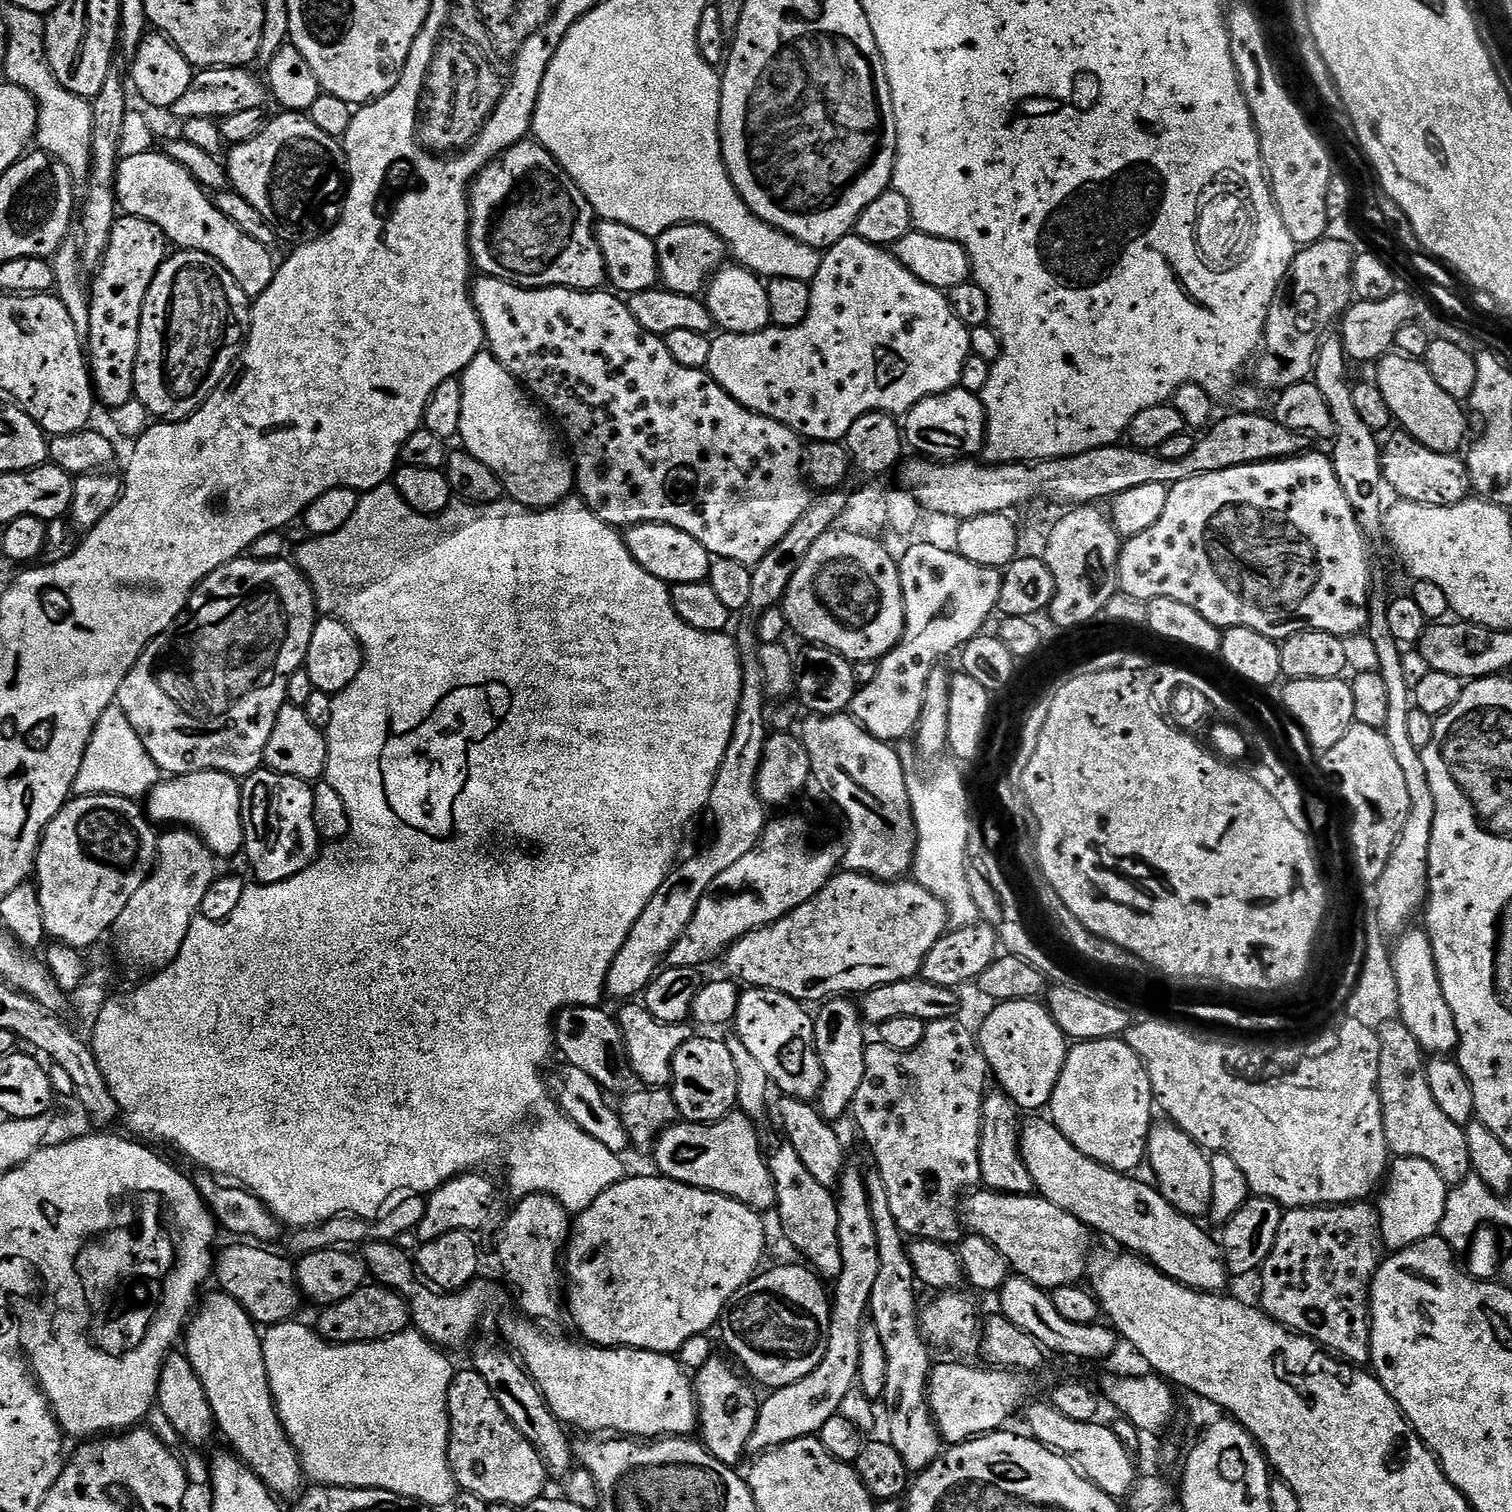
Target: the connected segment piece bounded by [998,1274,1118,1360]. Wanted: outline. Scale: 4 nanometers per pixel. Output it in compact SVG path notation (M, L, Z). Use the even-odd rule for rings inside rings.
M1009 1275L1008 1280L1000 1288L998 1299L1000 1299L999 1311L1002 1315L1010 1322L1014 1322L1014 1326L1018 1326L1019 1330L1024 1330L1026 1334L1036 1339L1045 1353L1053 1352L1056 1356L1073 1356L1076 1360L1104 1360L1116 1352L1118 1333L1115 1328L1104 1322L1095 1324L1066 1322L1066 1318L1062 1318L1062 1314L1058 1314L1058 1310L1054 1310L1051 1295L1045 1289L1034 1286L1034 1282L1030 1282L1024 1276Z

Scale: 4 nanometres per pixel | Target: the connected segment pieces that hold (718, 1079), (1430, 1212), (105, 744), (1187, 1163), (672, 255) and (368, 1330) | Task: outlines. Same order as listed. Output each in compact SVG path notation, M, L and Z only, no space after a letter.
M693 1035L674 1054L672 1063L672 1082L670 1091L674 1102L678 1106L681 1117L690 1124L715 1124L724 1119L737 1107L738 1098L738 1073L734 1070L734 1058L730 1058L730 1050L723 1039L711 1040L708 1036Z
M1405 1156L1393 1159L1379 1193L1378 1236L1383 1247L1399 1250L1417 1244L1428 1236L1437 1235L1449 1191L1450 1186L1444 1181L1442 1174L1438 1174L1434 1166L1430 1166L1430 1162Z
M111 704L102 718L98 718L98 726L94 726L94 734L82 758L82 767L78 769L78 778L74 778L73 793L76 796L124 796L127 800L136 800L147 797L161 779L161 770L154 758L146 754L146 746L142 746L138 730L130 726L130 718L122 714L119 704Z
M1167 1118L1157 1119L1148 1132L1146 1164L1152 1167L1156 1175L1155 1187L1159 1188L1162 1198L1174 1206L1174 1210L1193 1218L1200 1218L1200 1215L1203 1217L1207 1213L1213 1196L1212 1162L1204 1149L1193 1142L1190 1134L1186 1134Z
M679 224L655 237L655 241L660 267L659 283L674 294L700 296L712 277L725 267L730 256L728 243L710 230L710 226L701 224Z
M375 1282L365 1283L363 1288L354 1290L350 1298L327 1305L321 1312L324 1313L321 1314L320 1321L314 1324L314 1328L330 1344L370 1344L373 1340L397 1336L410 1328L408 1301L399 1292Z

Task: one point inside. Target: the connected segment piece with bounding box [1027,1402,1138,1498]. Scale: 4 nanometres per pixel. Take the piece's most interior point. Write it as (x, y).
(1094, 1449)

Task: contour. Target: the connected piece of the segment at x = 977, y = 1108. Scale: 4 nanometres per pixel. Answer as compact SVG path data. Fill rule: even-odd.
M960 1018L929 1020L924 1026L924 1041L914 1050L899 1052L873 1042L864 1053L866 1074L862 1074L862 1086L858 1086L850 1116L856 1119L876 1159L875 1171L886 1182L890 1214L894 1214L894 1222L898 1222L905 1237L955 1245L962 1236L962 1197L980 1184L980 1131L990 1073L977 1033L973 1029L971 1032Z

